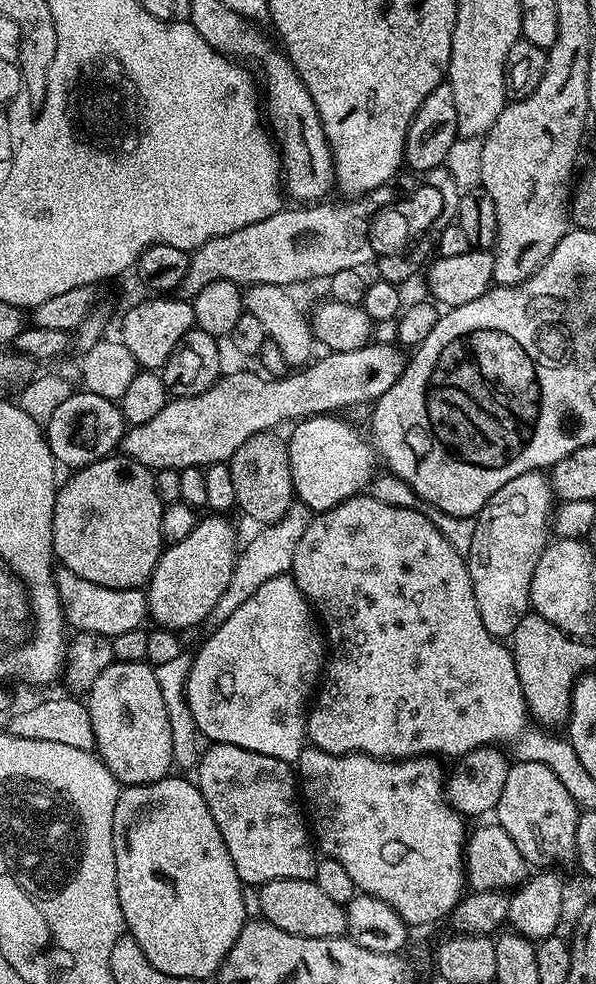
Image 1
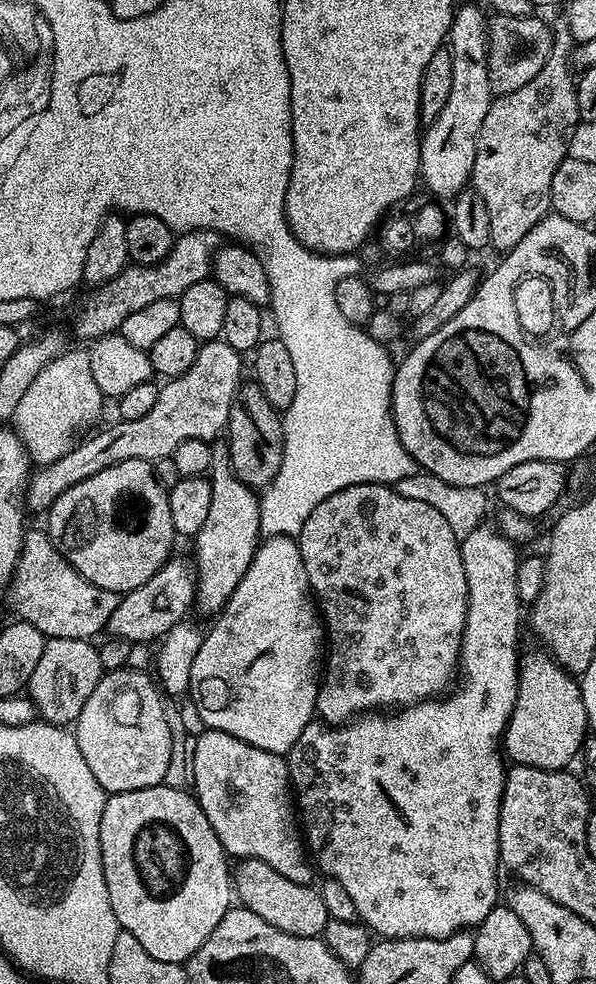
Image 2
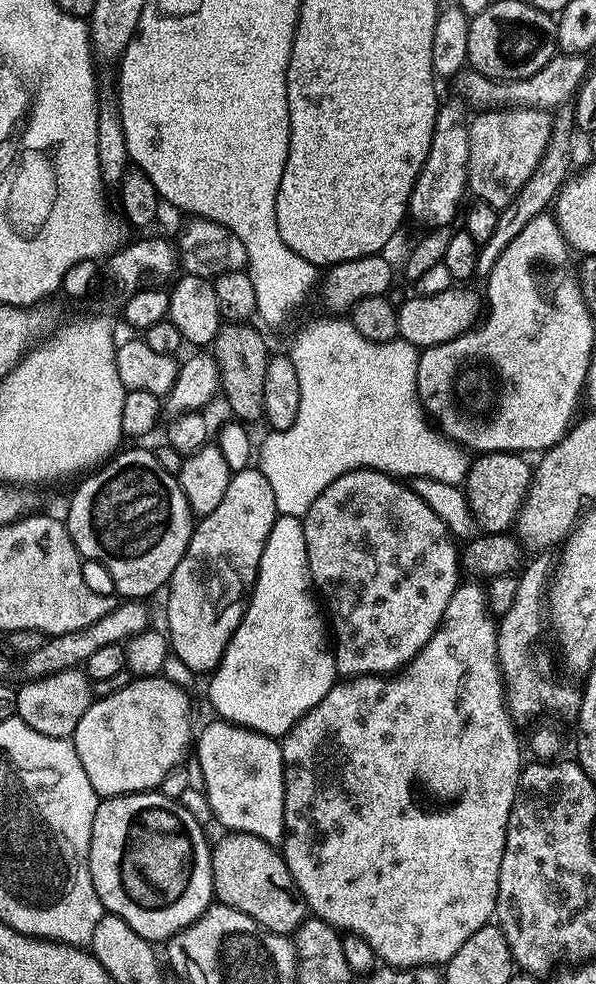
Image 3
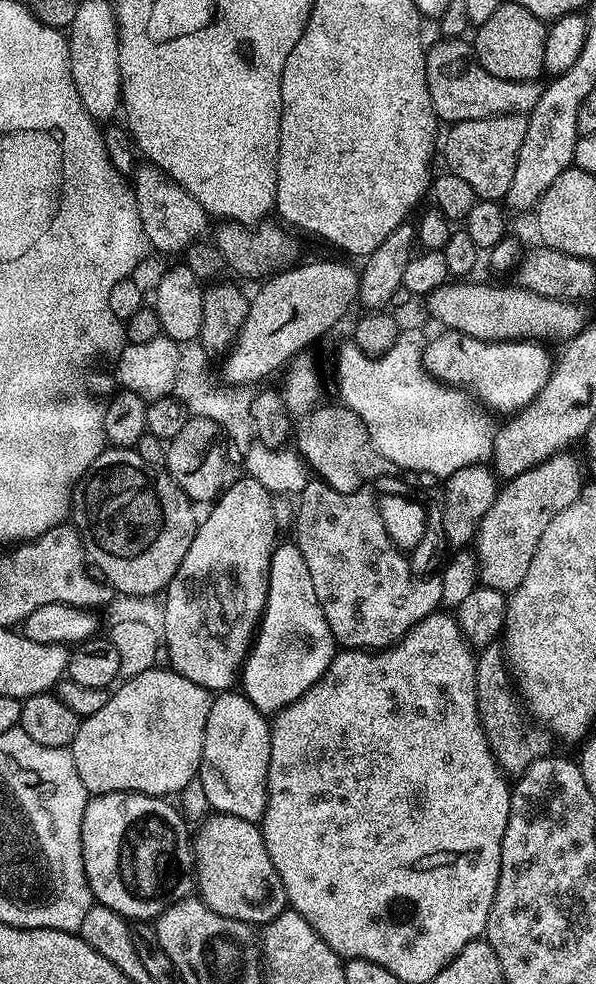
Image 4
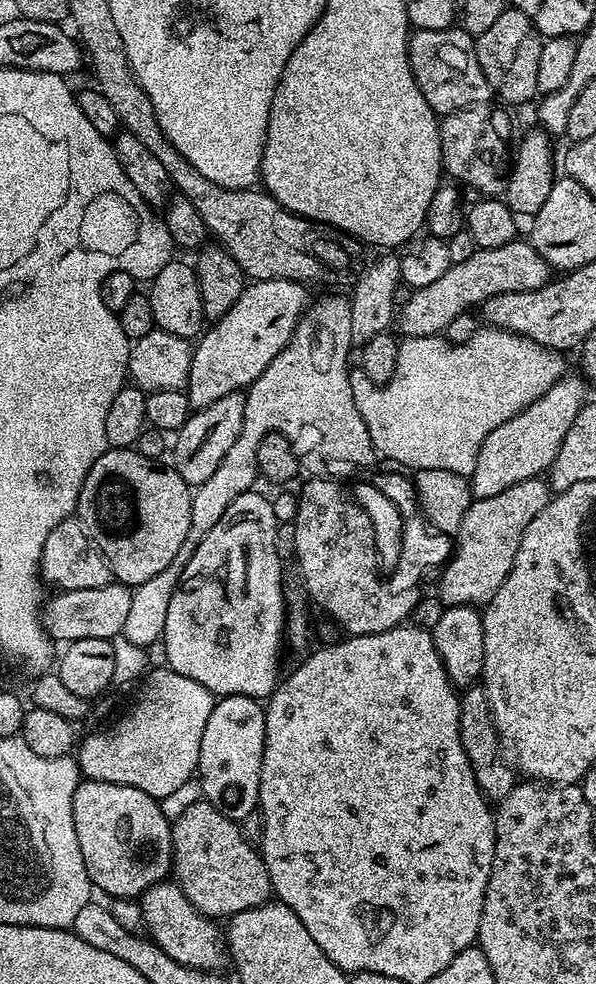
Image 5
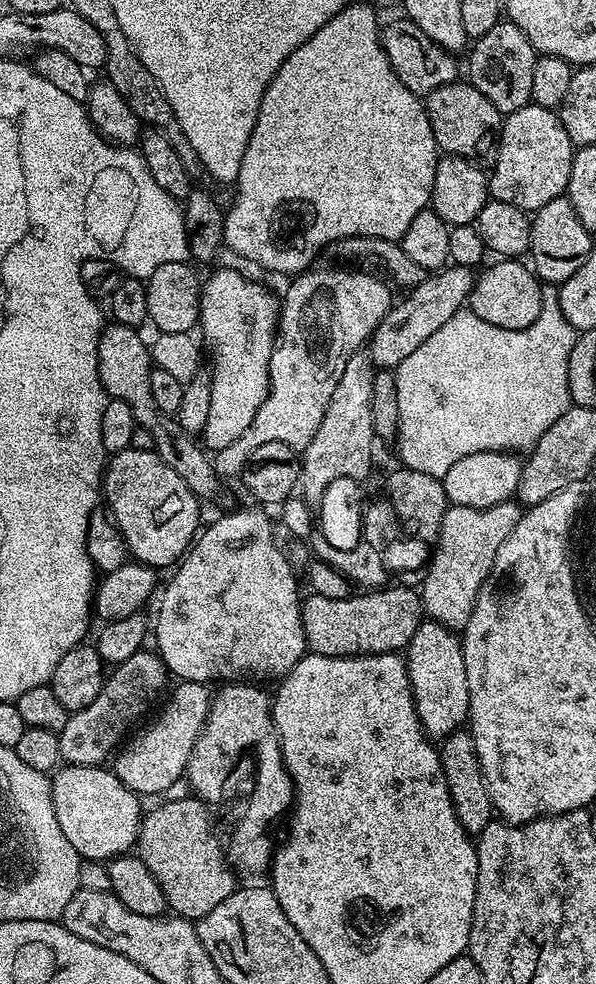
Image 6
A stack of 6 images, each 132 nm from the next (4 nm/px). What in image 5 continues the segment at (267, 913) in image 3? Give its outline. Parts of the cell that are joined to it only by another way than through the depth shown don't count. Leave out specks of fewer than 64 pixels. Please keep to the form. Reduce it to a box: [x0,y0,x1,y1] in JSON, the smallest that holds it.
[171,799,274,918]

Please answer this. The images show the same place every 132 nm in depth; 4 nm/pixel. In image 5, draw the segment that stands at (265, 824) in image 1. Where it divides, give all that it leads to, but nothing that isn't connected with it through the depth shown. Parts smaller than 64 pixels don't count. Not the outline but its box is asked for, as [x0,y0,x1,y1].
[198,696,265,822]

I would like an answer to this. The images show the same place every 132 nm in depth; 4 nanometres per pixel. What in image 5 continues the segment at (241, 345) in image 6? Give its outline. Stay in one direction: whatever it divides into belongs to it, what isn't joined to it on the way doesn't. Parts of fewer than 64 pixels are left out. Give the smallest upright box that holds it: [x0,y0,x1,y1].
[171,390,244,486]

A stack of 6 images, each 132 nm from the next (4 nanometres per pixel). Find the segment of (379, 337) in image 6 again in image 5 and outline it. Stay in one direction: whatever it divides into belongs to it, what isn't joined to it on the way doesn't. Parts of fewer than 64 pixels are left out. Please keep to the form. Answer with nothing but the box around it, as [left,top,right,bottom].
[398,239,552,336]

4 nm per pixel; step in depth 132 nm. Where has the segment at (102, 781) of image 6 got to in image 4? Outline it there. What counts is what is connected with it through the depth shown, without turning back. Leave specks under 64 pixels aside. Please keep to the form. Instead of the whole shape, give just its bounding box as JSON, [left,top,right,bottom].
[82,792,197,922]

